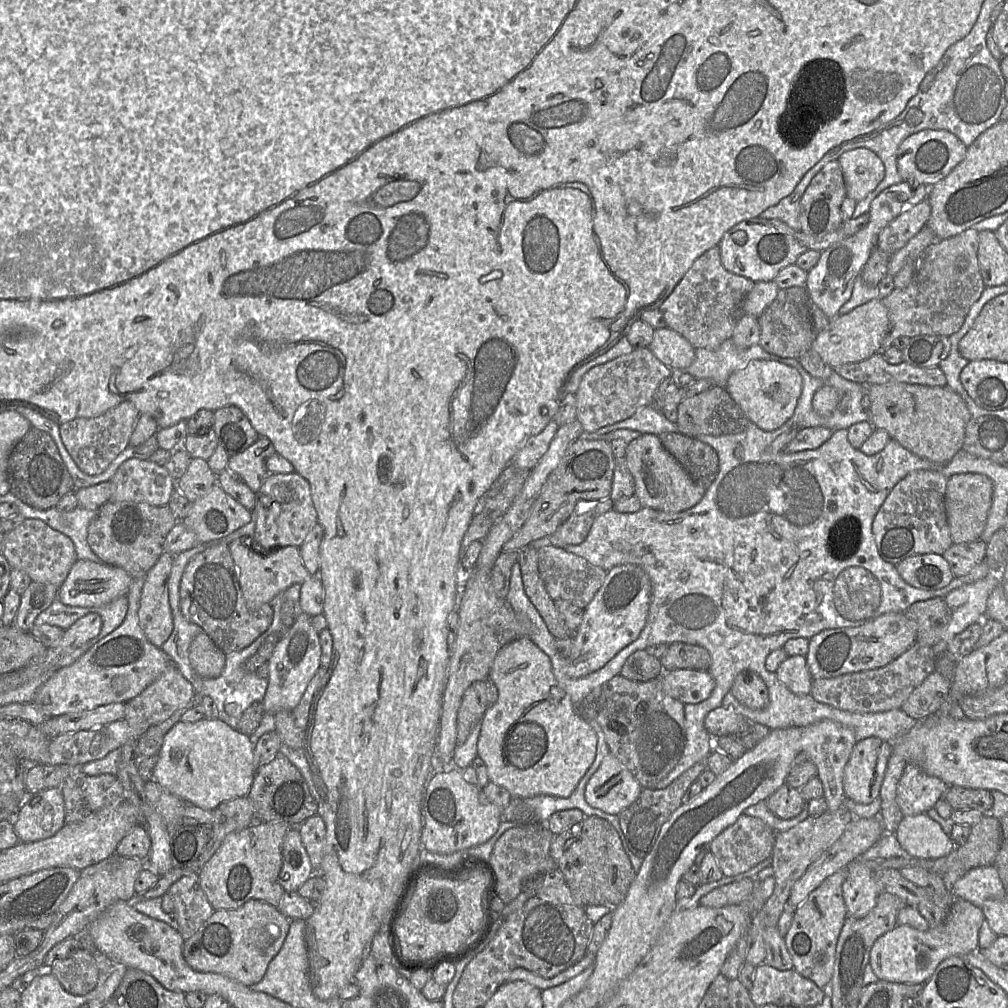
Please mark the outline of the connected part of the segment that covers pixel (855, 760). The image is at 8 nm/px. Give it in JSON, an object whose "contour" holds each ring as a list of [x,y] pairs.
{"contour":[[[878,737],[858,741],[844,768],[845,796],[860,804],[880,799],[890,755],[891,743]]]}

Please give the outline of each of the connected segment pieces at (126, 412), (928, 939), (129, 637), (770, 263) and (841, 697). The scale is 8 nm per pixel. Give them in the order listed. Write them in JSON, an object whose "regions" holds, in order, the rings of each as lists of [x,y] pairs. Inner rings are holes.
{"regions":[[[[123,401],[97,417],[80,417],[59,424],[60,434],[77,466],[89,475],[96,475],[103,472],[128,446],[139,414],[132,402]]],[[[955,897],[941,925],[926,931],[919,931],[908,925],[897,925],[881,935],[871,949],[869,963],[879,980],[905,984],[925,983],[943,960],[951,956],[965,957],[979,949],[979,930],[984,920],[981,908]]],[[[145,576],[133,577],[127,592],[128,609],[122,624],[95,643],[75,662],[57,670],[36,691],[32,703],[49,717],[91,710],[112,703],[127,703],[158,679],[172,664],[170,658],[161,648],[154,646],[147,640],[139,626],[138,608],[144,581]]],[[[761,217],[744,220],[734,225],[724,233],[720,243],[720,258],[722,266],[729,272],[756,282],[768,282],[775,279],[779,271],[794,264],[797,258],[809,249],[824,251],[829,246],[847,237],[840,229],[824,236],[810,236],[802,231],[796,231],[778,219]],[[743,231],[747,236],[744,244],[734,241],[733,235]]],[[[915,642],[887,665],[831,678],[813,679],[813,698],[834,708],[853,713],[877,713],[901,709],[911,693],[935,671],[937,655],[932,647]]]]}

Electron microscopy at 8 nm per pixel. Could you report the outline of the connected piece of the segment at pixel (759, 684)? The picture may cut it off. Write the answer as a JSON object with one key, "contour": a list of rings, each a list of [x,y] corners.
{"contour":[[[751,670],[740,672],[735,677],[730,691],[741,704],[750,709],[761,710],[770,703],[767,685]]]}

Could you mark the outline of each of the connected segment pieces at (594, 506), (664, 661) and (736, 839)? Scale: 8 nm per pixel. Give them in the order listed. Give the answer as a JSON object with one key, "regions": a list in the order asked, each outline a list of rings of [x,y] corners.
{"regions":[[[[611,498],[580,501],[573,514],[552,535],[551,545],[564,547],[581,544],[587,538],[595,519],[613,507],[614,502]]],[[[673,643],[660,658],[663,671],[691,669],[704,671],[711,665],[710,652],[700,646],[688,643]]],[[[742,814],[710,843],[708,850],[714,855],[724,876],[735,876],[772,856],[776,833],[760,818]]]]}

